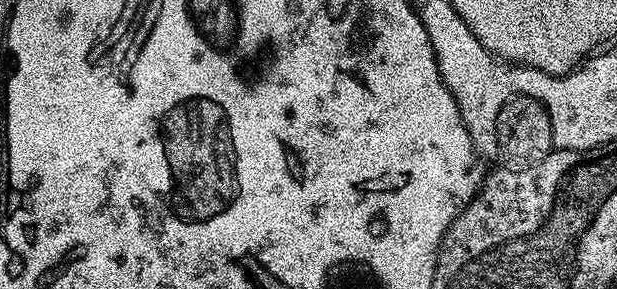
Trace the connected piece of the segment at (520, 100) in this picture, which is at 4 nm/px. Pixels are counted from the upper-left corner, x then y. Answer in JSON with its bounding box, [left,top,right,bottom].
[492,90,556,170]

